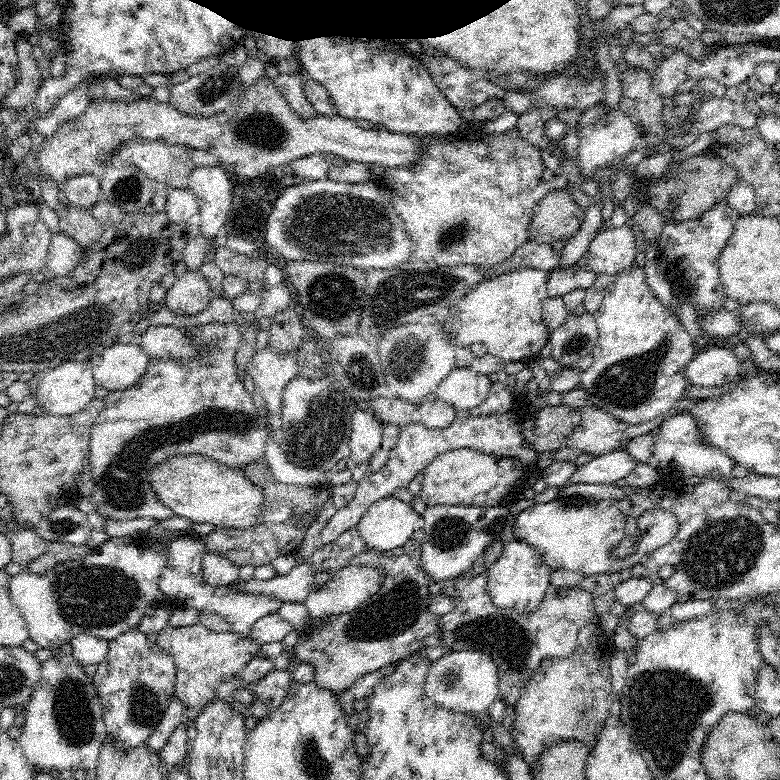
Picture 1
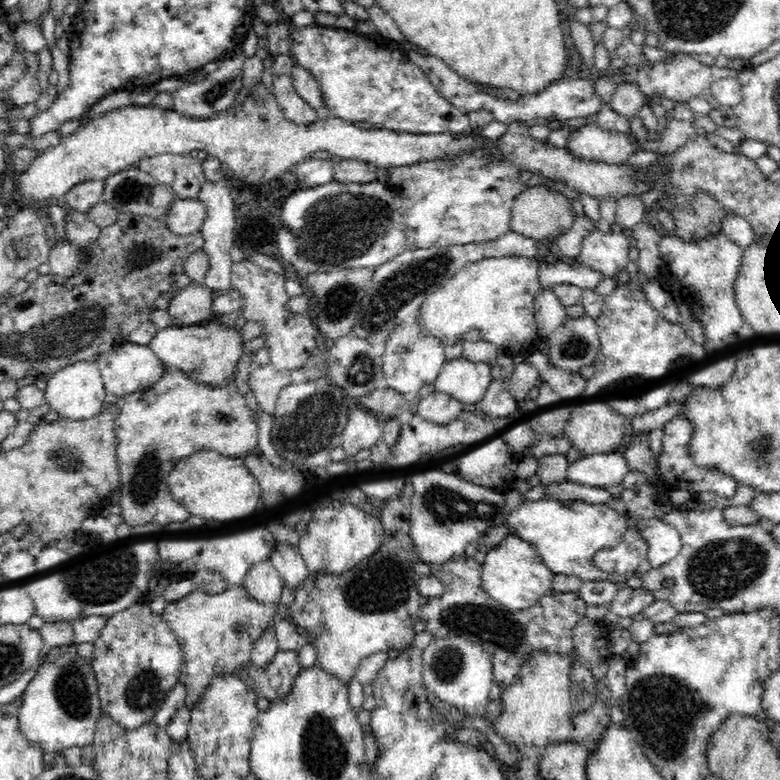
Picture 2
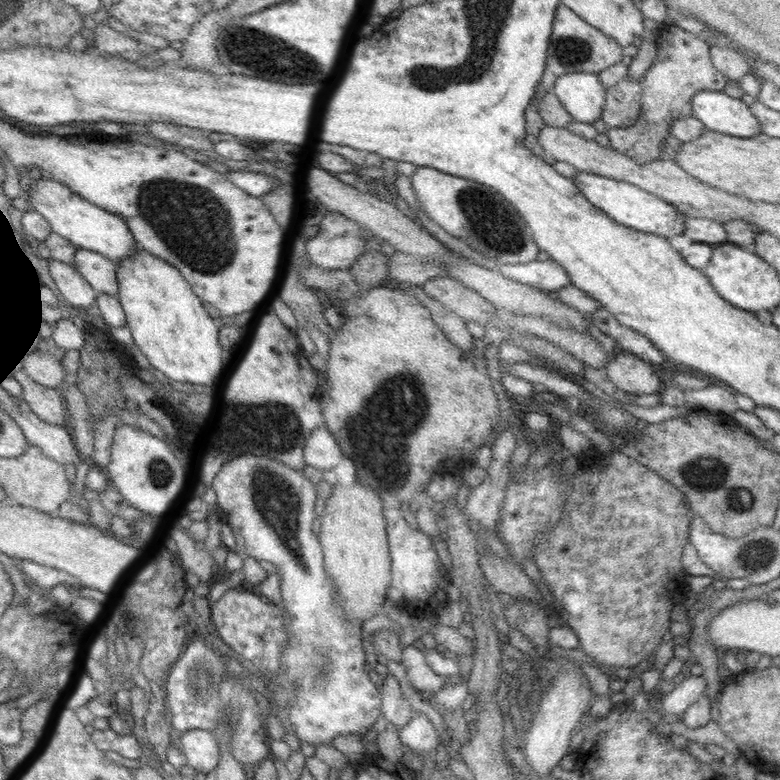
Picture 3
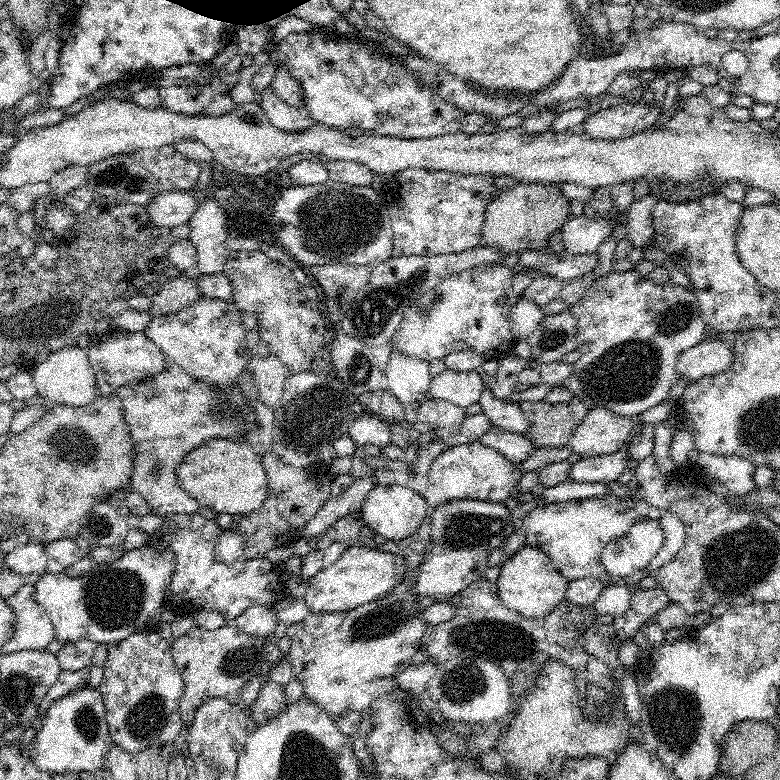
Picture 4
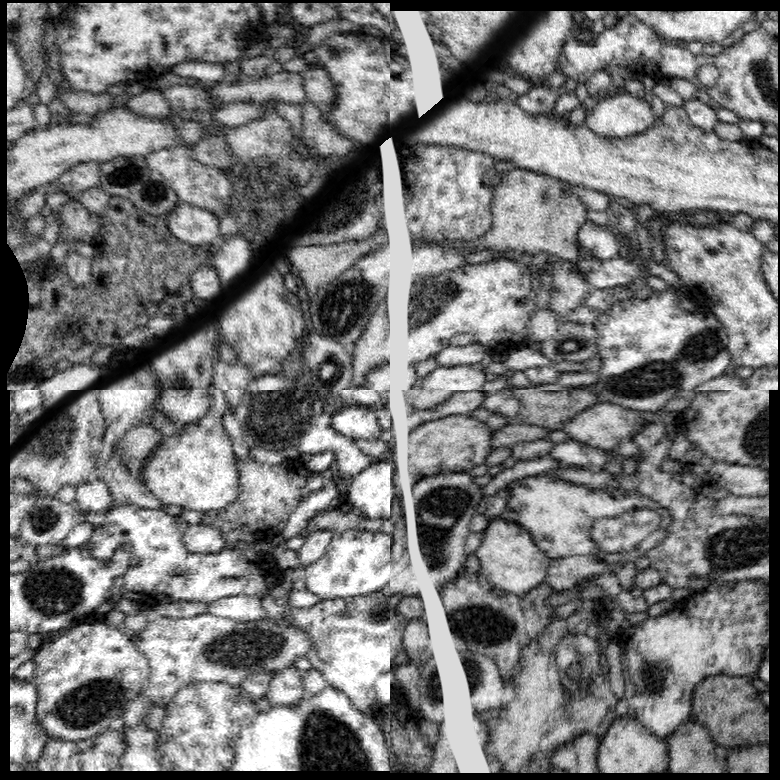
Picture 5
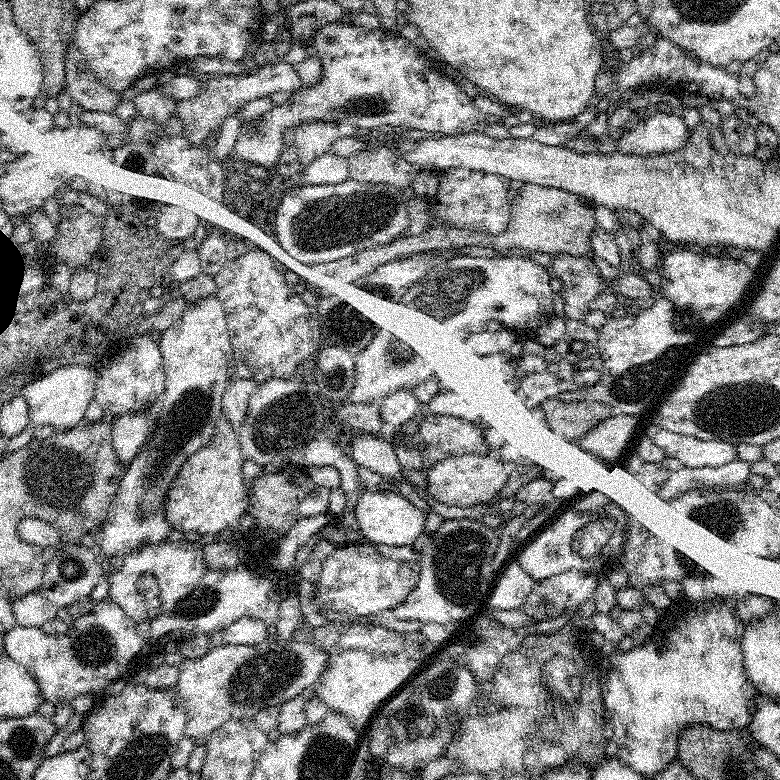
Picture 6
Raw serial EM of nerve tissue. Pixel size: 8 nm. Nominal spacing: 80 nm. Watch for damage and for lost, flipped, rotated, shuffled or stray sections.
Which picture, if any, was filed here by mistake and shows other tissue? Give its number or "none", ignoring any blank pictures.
3

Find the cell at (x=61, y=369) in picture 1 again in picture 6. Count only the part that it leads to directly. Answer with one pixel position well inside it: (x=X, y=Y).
(x=64, y=396)

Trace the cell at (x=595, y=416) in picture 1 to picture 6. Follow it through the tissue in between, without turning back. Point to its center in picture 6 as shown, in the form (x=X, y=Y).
(x=610, y=438)

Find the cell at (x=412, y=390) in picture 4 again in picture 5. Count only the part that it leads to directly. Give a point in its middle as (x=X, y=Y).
(x=385, y=385)

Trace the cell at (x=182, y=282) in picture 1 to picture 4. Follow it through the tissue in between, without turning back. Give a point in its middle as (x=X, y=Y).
(x=182, y=291)

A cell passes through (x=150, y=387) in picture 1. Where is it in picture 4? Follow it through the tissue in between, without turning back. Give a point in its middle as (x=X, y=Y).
(x=166, y=415)

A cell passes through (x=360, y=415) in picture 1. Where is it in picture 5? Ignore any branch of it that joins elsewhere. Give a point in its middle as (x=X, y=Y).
(x=353, y=422)

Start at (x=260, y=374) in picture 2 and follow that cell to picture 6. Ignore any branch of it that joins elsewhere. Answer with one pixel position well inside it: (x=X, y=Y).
(x=234, y=405)

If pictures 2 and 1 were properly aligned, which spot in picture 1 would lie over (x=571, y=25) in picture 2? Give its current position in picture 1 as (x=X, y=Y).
(x=596, y=13)

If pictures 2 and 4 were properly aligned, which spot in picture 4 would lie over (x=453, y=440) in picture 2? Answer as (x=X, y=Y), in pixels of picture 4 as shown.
(x=453, y=439)

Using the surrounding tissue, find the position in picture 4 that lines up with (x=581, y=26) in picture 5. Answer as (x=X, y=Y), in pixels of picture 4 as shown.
(x=598, y=41)

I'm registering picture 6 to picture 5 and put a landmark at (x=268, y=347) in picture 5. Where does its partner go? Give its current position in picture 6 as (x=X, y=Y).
(x=280, y=352)

